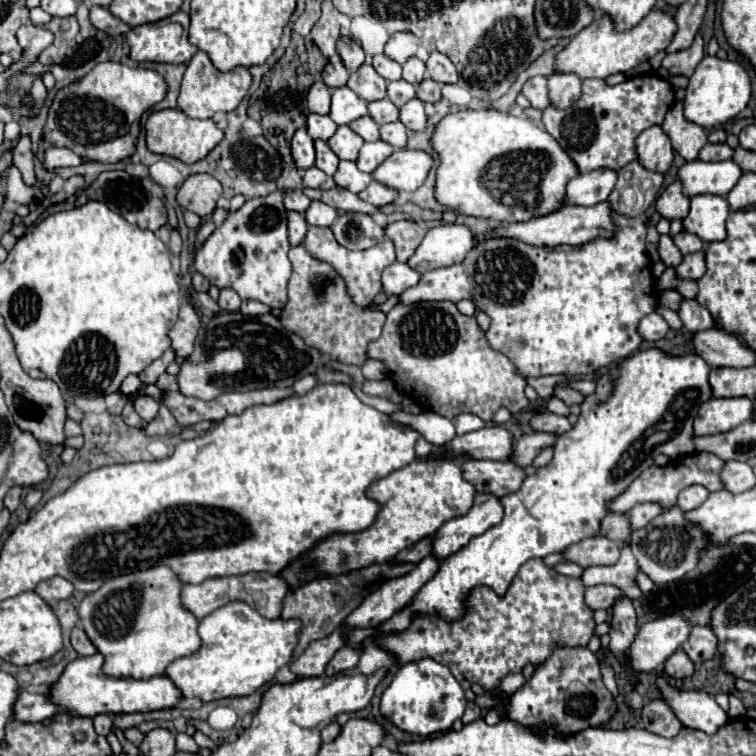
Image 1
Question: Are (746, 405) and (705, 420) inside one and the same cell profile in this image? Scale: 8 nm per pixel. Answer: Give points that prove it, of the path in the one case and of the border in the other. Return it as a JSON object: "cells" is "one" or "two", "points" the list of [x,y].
{"cells":"one","points":[[715,423]]}

